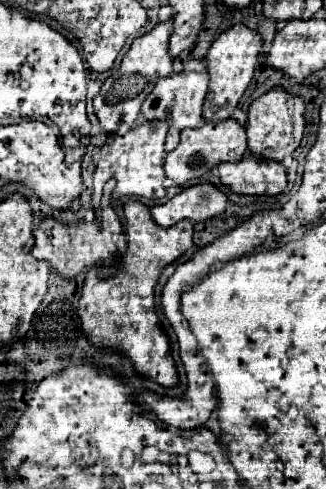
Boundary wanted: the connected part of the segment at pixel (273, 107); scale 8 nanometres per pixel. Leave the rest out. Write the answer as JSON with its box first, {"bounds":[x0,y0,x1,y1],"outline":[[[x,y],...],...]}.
{"bounds":[247,87,305,161],"outline":[[[273,87],[261,97],[257,97],[249,107],[247,139],[249,151],[253,155],[283,161],[285,155],[291,155],[299,147],[303,131],[305,131],[305,99],[301,95],[293,95],[283,87]]]}

